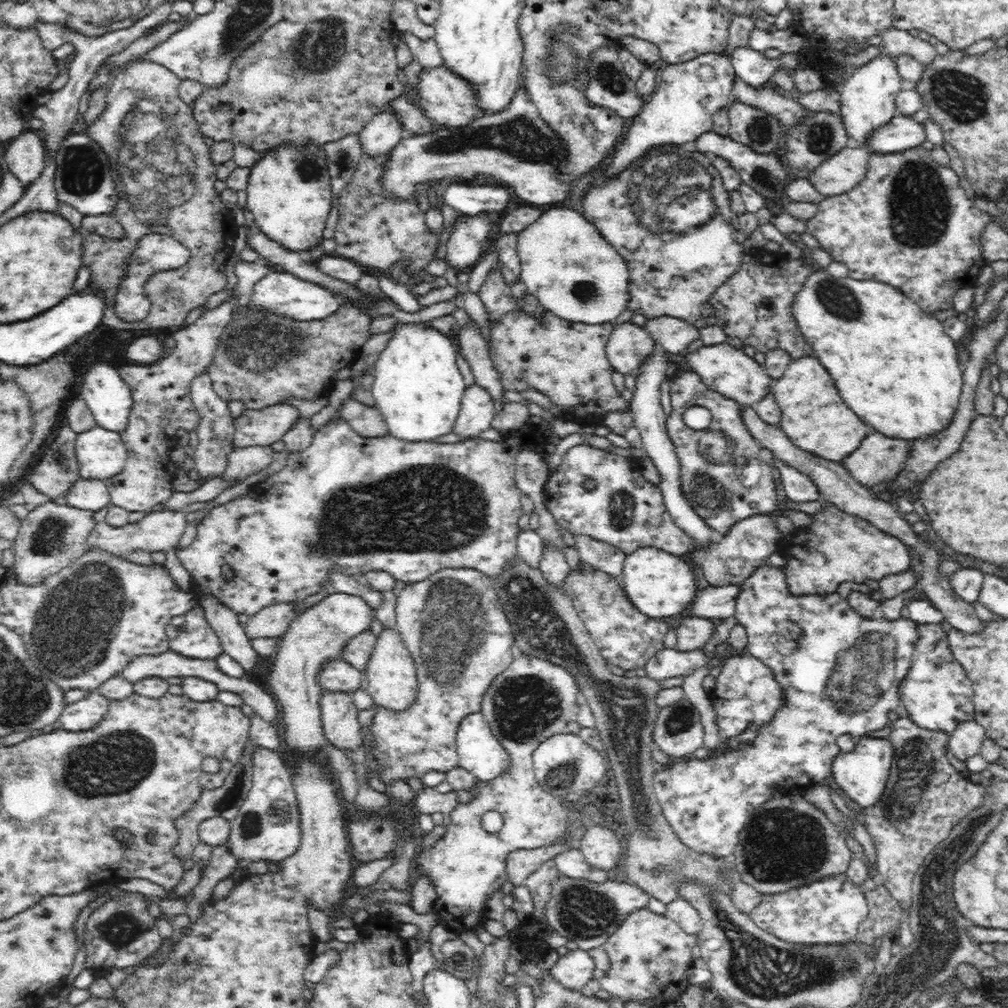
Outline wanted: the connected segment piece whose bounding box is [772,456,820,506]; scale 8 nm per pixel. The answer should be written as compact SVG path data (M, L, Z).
M772 456L772 460L772 466L779 470L777 476L781 477L781 483L790 504L796 506L801 502L820 500L816 485L810 480L810 477L798 472L796 468L787 466L783 460L775 456Z

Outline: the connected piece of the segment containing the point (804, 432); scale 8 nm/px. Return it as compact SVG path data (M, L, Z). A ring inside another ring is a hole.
M815 355L792 359L780 379L773 380L771 393L781 410L779 427L803 451L842 464L859 444L874 433L840 398L830 373Z

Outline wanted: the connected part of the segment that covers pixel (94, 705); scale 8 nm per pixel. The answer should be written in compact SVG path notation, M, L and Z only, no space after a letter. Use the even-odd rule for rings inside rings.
M95 691L82 700L66 705L59 716L61 729L77 732L94 728L108 712L110 701Z

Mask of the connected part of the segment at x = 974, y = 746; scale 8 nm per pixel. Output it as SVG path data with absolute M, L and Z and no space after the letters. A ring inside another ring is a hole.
M964 721L950 736L950 750L959 761L967 761L980 753L985 729L976 721Z

